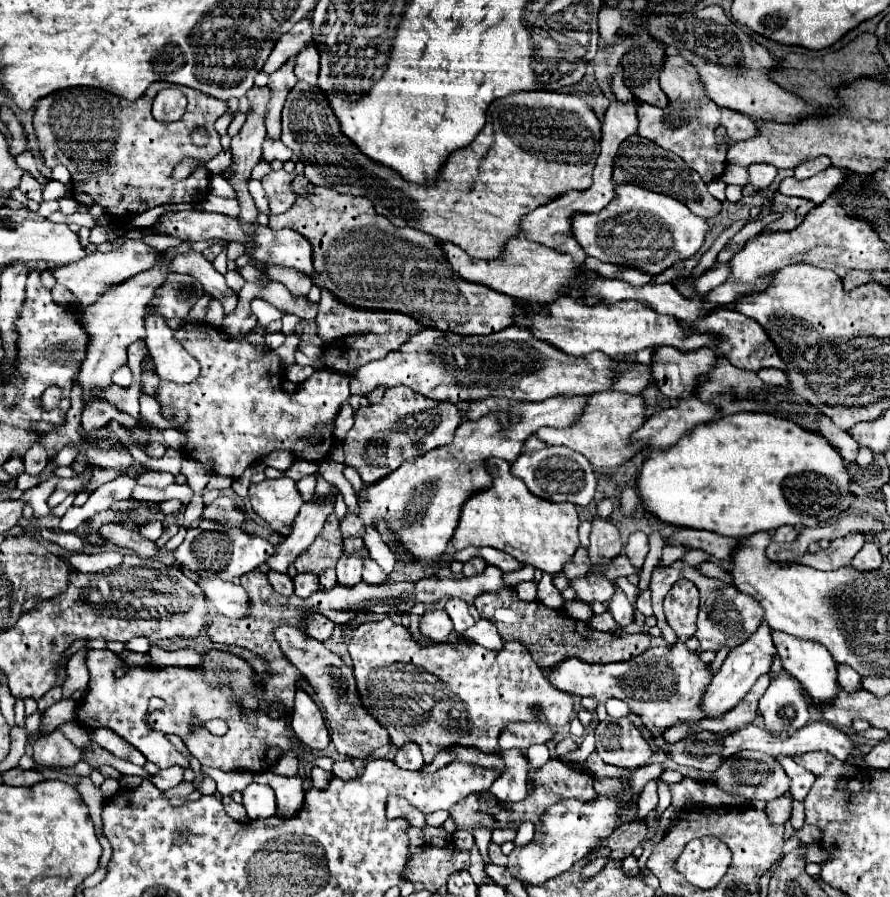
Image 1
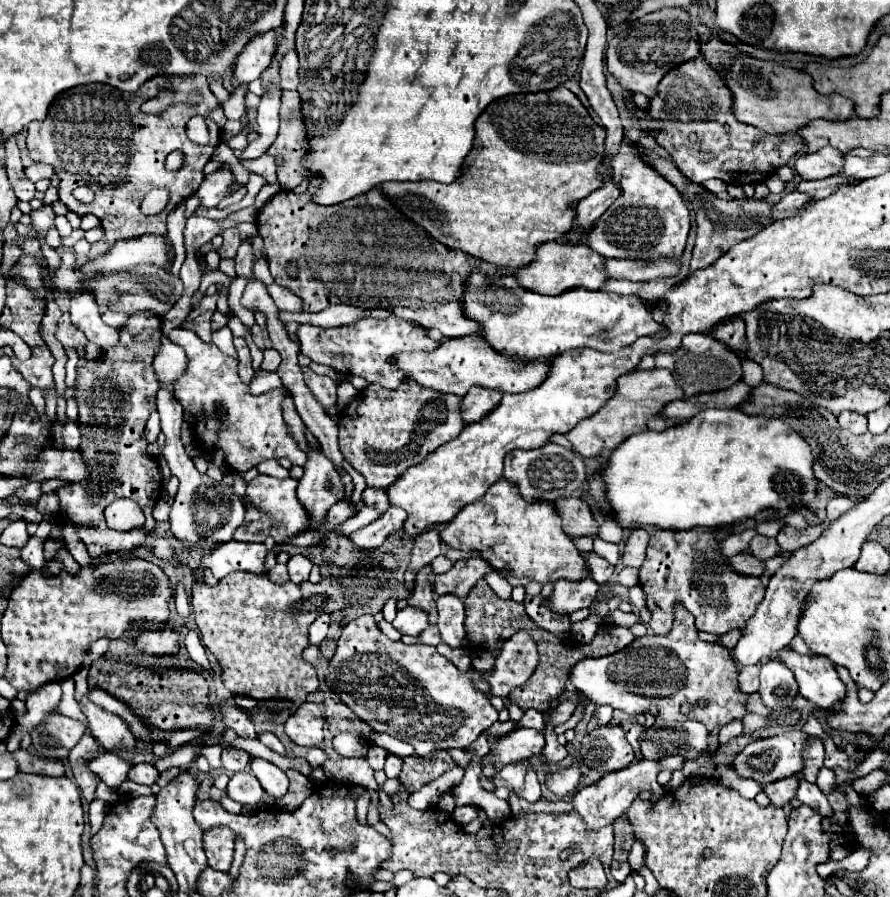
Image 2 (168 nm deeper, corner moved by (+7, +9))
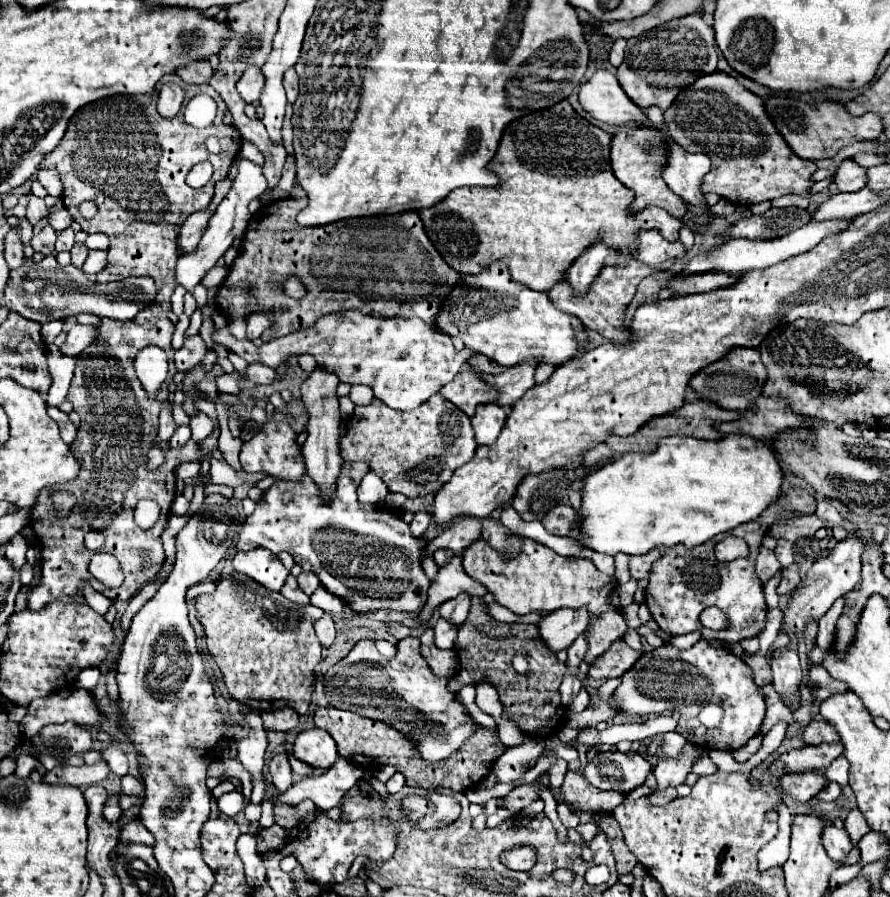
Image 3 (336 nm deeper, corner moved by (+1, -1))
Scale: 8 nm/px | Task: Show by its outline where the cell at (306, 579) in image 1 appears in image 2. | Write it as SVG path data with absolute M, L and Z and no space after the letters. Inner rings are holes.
M292 556L290 562L288 562L288 572L290 572L290 580L300 584L300 582L306 582L308 580L308 574L310 574L310 568L312 568L312 562L304 556Z

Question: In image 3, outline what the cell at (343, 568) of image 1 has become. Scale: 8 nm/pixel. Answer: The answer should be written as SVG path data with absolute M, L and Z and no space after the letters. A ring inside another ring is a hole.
M426 510L416 512L414 520L410 522L410 532L414 534L414 538L418 538L418 536L422 536L428 530L428 526L430 526L430 514Z

